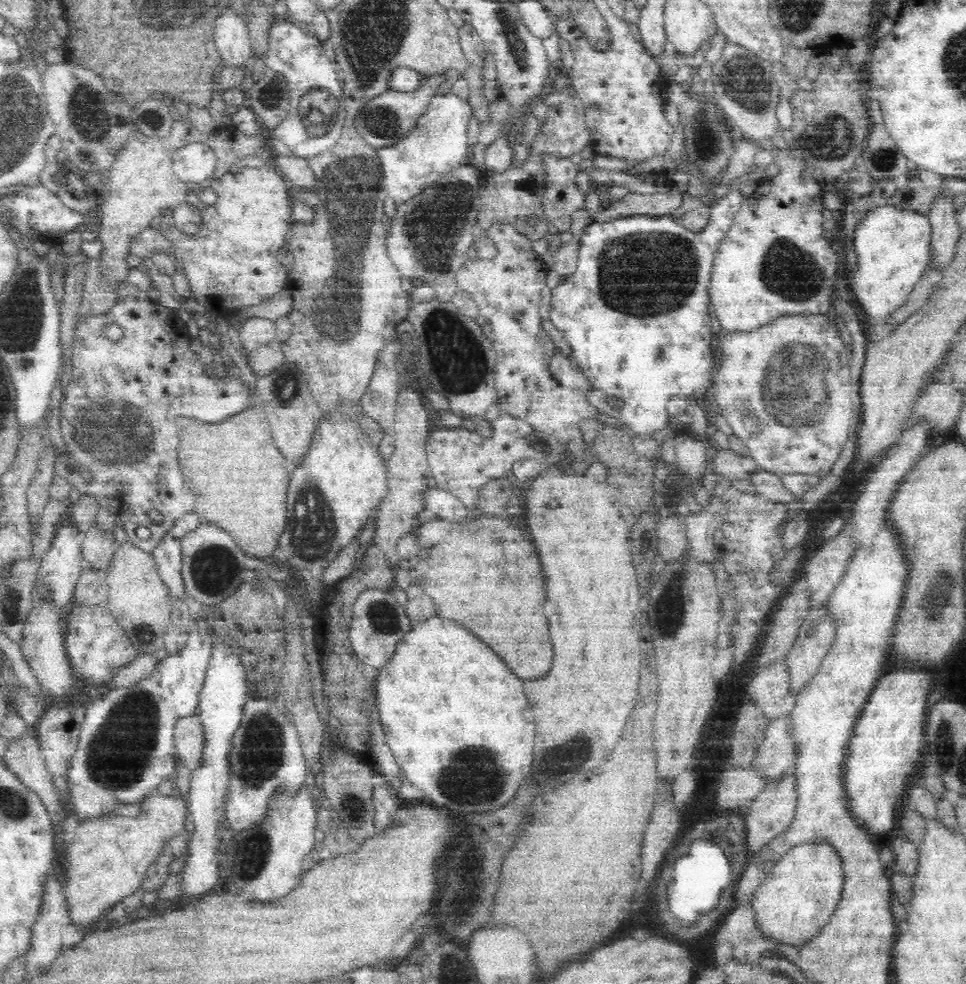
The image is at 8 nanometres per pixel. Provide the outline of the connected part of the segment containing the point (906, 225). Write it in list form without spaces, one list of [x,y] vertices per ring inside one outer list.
[[[888,205],[868,210],[855,225],[851,244],[856,254],[856,270],[852,276],[846,276],[846,280],[864,316],[864,326],[888,323],[890,314],[906,304],[908,294],[926,268],[929,237],[930,225],[924,215]]]

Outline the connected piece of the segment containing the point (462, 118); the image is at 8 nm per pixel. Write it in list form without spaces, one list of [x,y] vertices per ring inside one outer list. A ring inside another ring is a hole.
[[[454,90],[444,94],[435,93],[424,104],[422,114],[416,118],[409,130],[390,146],[374,149],[384,172],[383,186],[395,202],[408,200],[418,194],[420,186],[431,186],[438,182],[448,170],[471,163],[468,156],[468,124],[472,118],[473,108],[469,99],[460,98]]]

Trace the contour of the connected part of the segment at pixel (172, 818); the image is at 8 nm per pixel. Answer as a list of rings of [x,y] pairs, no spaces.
[[[176,786],[172,788],[170,794],[160,794],[154,788],[152,792],[146,792],[146,796],[136,801],[136,804],[139,810],[134,815],[101,814],[74,825],[74,842],[69,847],[69,854],[71,854],[69,858],[72,859],[75,869],[68,868],[61,881],[72,920],[82,930],[86,929],[91,922],[101,918],[101,915],[117,901],[141,886],[150,865],[158,860],[164,846],[168,846],[174,838],[189,837],[186,824],[191,820],[192,811],[190,811],[187,796],[180,795]]]

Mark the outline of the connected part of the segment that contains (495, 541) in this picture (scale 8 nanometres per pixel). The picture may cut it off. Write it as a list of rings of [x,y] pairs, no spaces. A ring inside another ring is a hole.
[[[482,512],[482,516],[466,518],[460,522],[432,520],[415,527],[415,535],[421,548],[428,550],[428,556],[420,556],[414,568],[418,576],[418,584],[426,590],[426,594],[434,600],[436,614],[450,616],[462,622],[470,632],[480,636],[484,642],[498,652],[498,656],[510,664],[510,668],[520,678],[542,678],[552,666],[552,644],[548,638],[548,622],[544,616],[544,588],[542,588],[542,572],[536,550],[530,540],[524,538],[522,530],[508,524],[502,516]]]

